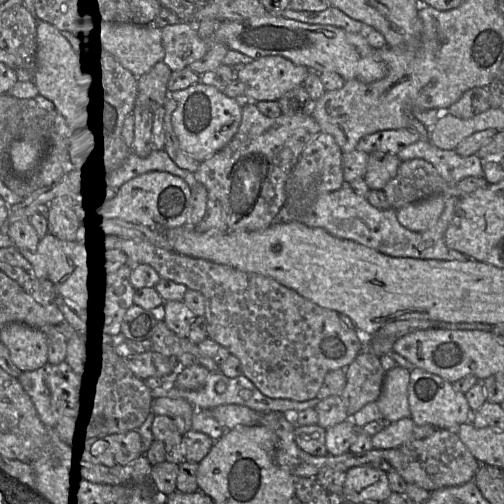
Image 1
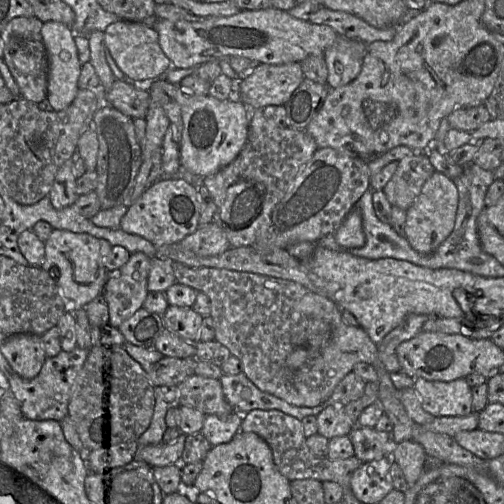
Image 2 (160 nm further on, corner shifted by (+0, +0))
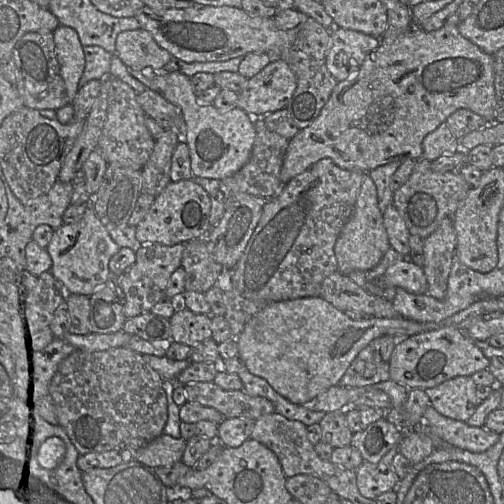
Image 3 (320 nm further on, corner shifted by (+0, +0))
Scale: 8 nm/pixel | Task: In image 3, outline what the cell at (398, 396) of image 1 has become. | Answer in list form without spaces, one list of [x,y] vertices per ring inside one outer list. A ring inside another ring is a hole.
[[[432,405],[424,412],[423,422],[433,434],[448,445],[473,453],[482,453],[490,449],[501,435],[487,430],[484,426],[470,426],[464,421],[443,416]]]

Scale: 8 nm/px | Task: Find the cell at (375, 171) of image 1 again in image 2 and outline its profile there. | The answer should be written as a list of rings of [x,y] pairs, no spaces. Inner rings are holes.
[[[414,152],[398,161],[394,175],[382,189],[392,206],[405,211],[421,193],[426,180],[436,171],[427,153]]]

